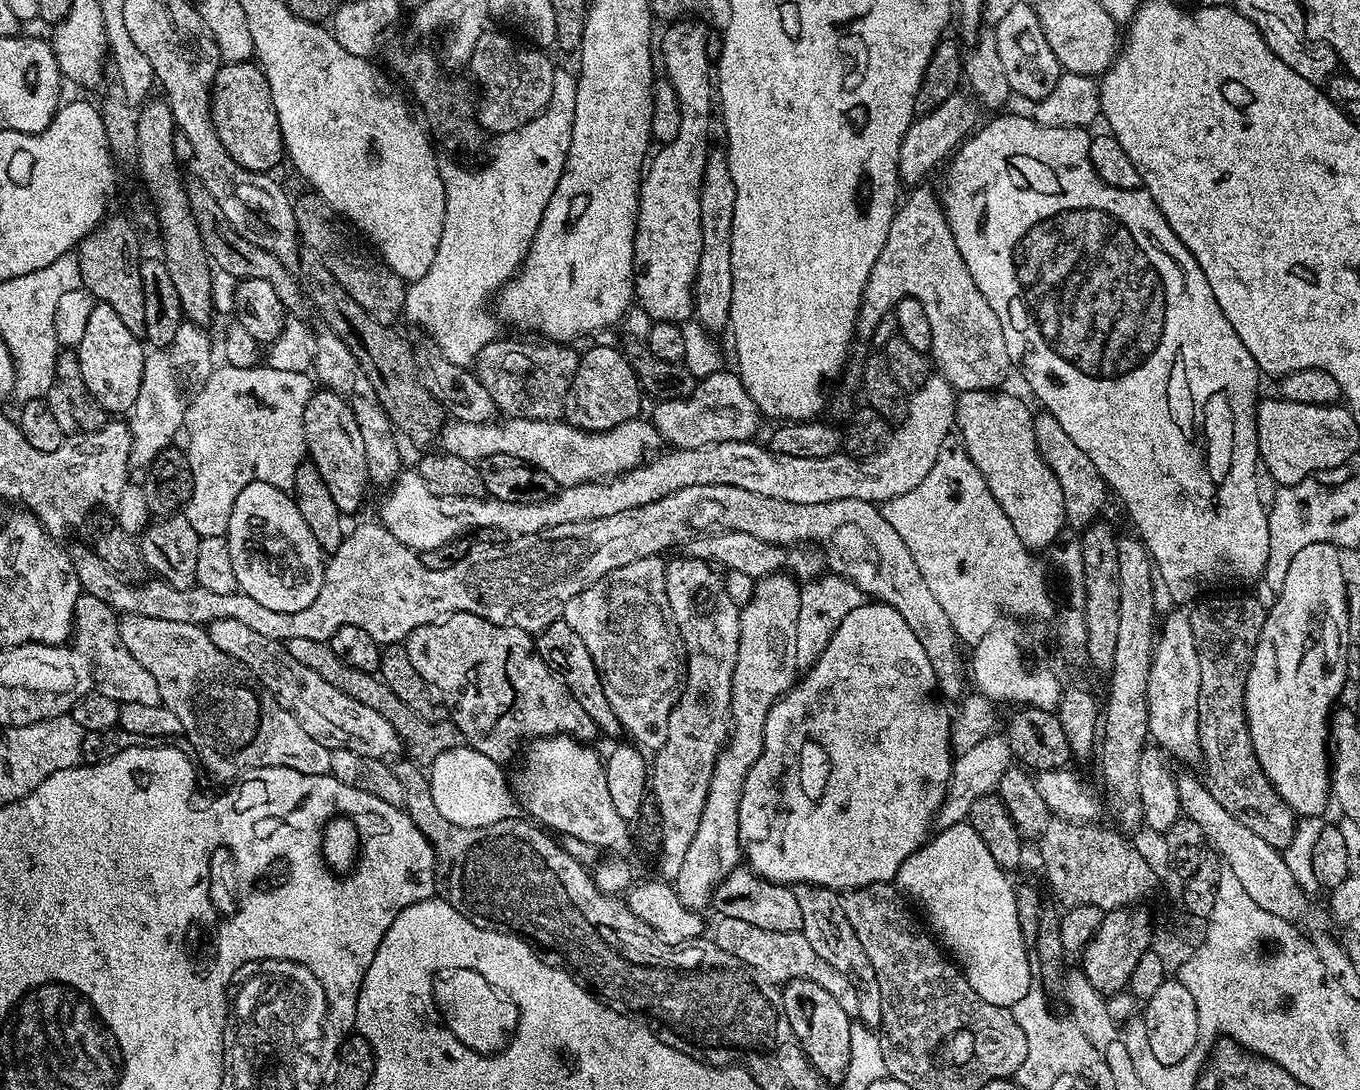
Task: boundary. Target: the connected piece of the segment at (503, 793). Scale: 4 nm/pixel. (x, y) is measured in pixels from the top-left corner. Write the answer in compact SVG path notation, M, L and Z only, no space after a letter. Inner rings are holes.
M467 744L443 751L433 757L428 768L434 806L446 821L467 829L482 829L500 824L503 820L517 819L520 808L504 771L492 758Z

